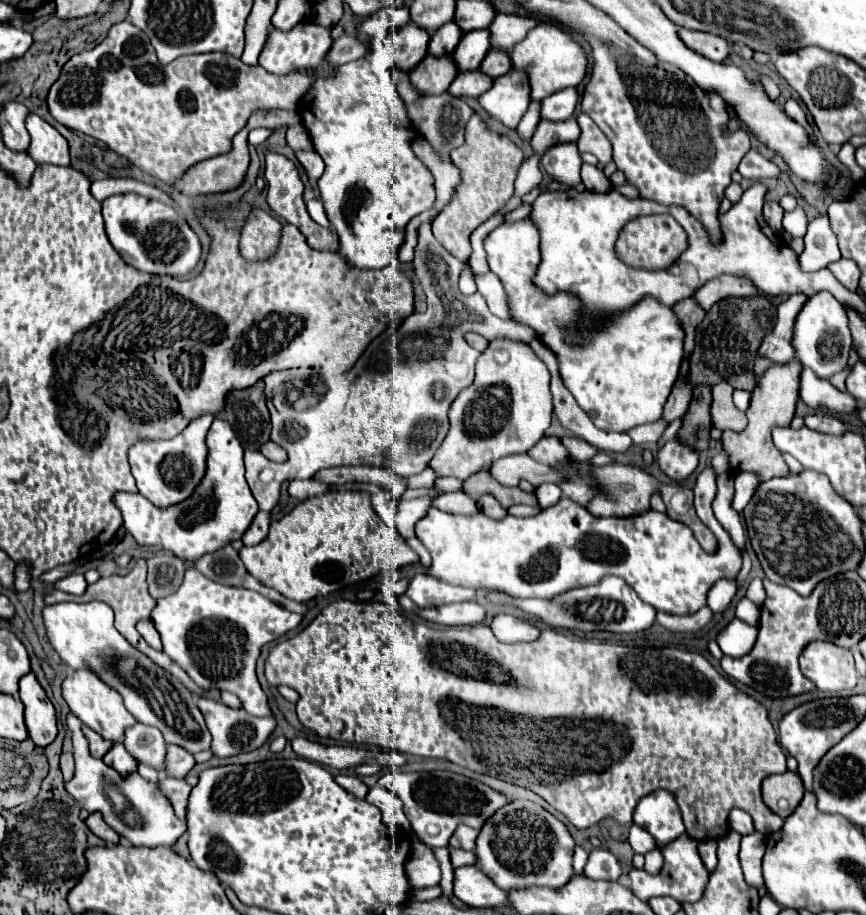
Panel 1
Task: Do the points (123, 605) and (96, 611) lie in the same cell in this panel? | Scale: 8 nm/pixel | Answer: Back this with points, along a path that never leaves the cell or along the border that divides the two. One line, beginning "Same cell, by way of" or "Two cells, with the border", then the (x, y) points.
Two cells, with the border (58, 603), (65, 601), (79, 603), (106, 602), (108, 606), (114, 609), (116, 628), (130, 644), (133, 644)

